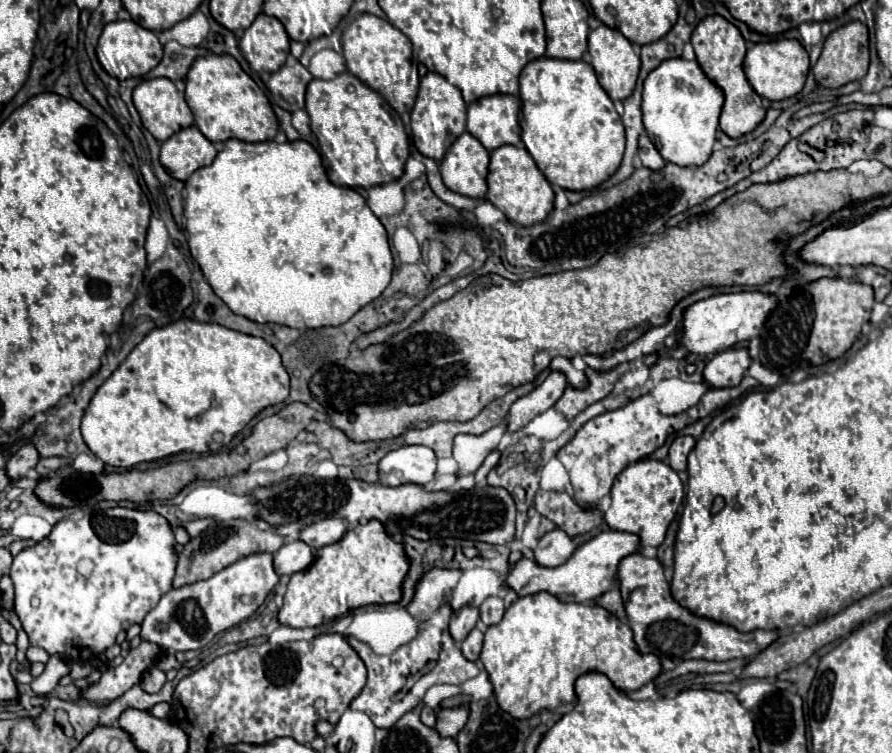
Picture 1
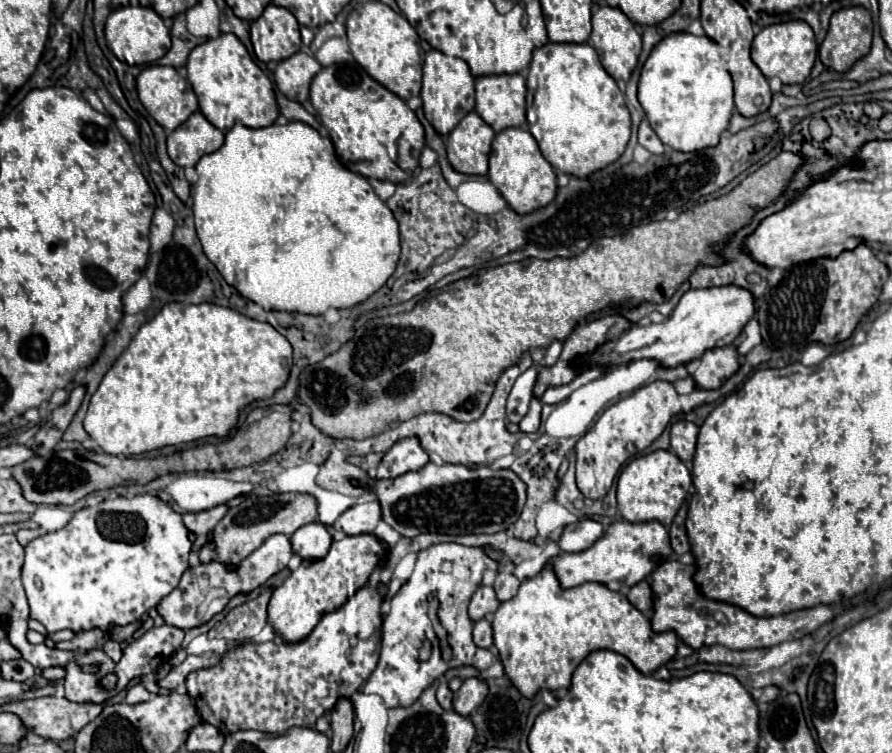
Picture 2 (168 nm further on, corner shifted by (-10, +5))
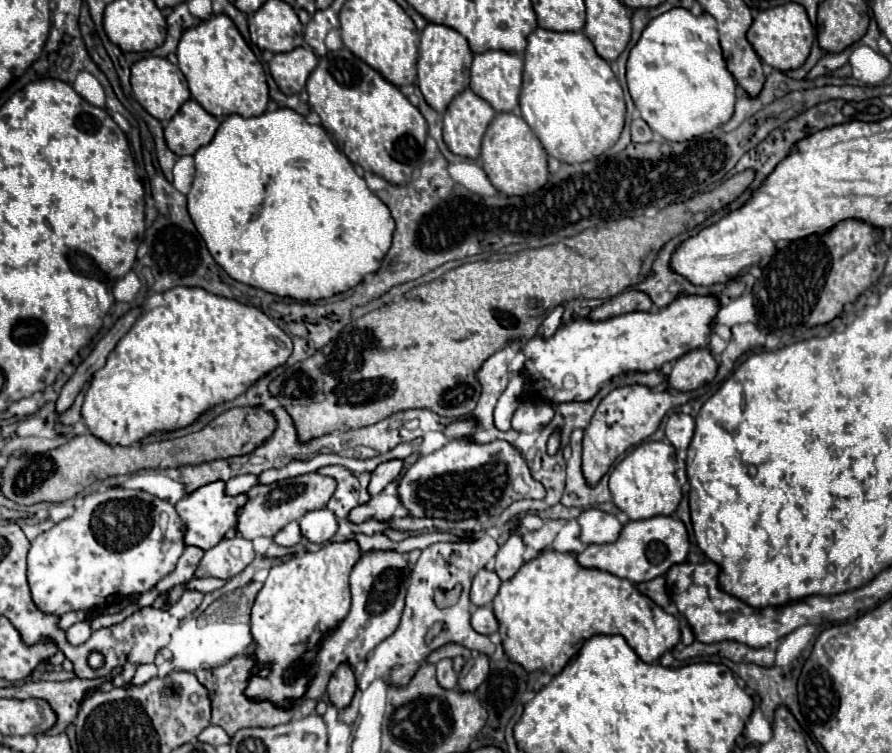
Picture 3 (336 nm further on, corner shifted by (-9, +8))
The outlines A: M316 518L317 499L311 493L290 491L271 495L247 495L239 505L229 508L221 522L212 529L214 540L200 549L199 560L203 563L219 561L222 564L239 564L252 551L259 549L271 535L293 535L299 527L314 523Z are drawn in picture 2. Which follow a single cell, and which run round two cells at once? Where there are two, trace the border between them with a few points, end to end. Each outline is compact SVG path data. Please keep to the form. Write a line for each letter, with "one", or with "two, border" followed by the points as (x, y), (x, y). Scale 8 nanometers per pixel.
A: one

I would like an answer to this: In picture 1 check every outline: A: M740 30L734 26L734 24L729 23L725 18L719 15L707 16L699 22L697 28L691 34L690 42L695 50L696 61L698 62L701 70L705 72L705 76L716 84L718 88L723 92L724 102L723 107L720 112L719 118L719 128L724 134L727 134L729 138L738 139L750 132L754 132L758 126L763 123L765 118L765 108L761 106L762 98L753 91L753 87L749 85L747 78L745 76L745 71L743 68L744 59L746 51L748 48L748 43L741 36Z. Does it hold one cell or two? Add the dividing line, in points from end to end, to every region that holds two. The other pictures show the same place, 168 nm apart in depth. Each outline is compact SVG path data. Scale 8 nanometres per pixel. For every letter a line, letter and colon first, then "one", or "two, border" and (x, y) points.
A: one

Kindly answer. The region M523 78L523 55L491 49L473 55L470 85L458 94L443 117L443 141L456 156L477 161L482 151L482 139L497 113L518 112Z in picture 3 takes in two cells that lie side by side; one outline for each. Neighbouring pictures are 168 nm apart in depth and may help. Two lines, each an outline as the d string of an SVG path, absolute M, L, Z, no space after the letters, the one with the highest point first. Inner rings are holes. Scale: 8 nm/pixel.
M491 49L488 52L473 55L469 88L474 92L474 95L486 100L497 113L518 112L522 78L522 54L508 53L501 49Z
M470 88L458 94L443 117L443 141L456 156L477 161L482 139L497 112Z

